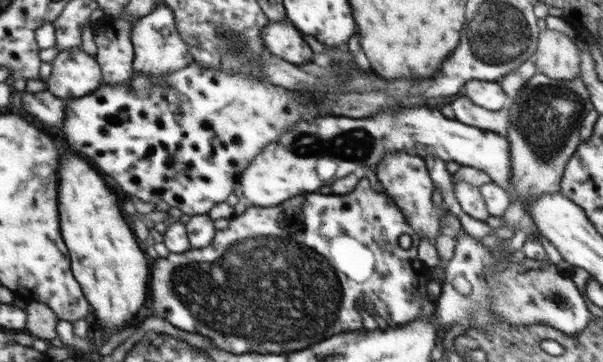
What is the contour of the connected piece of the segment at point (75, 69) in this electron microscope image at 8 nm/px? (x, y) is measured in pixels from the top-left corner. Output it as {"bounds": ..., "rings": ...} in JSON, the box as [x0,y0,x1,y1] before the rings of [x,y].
{"bounds":[45,48,102,99],"rings":[[[82,48],[60,52],[52,61],[52,73],[45,80],[46,89],[60,99],[81,98],[95,92],[102,84],[100,63]]]}

